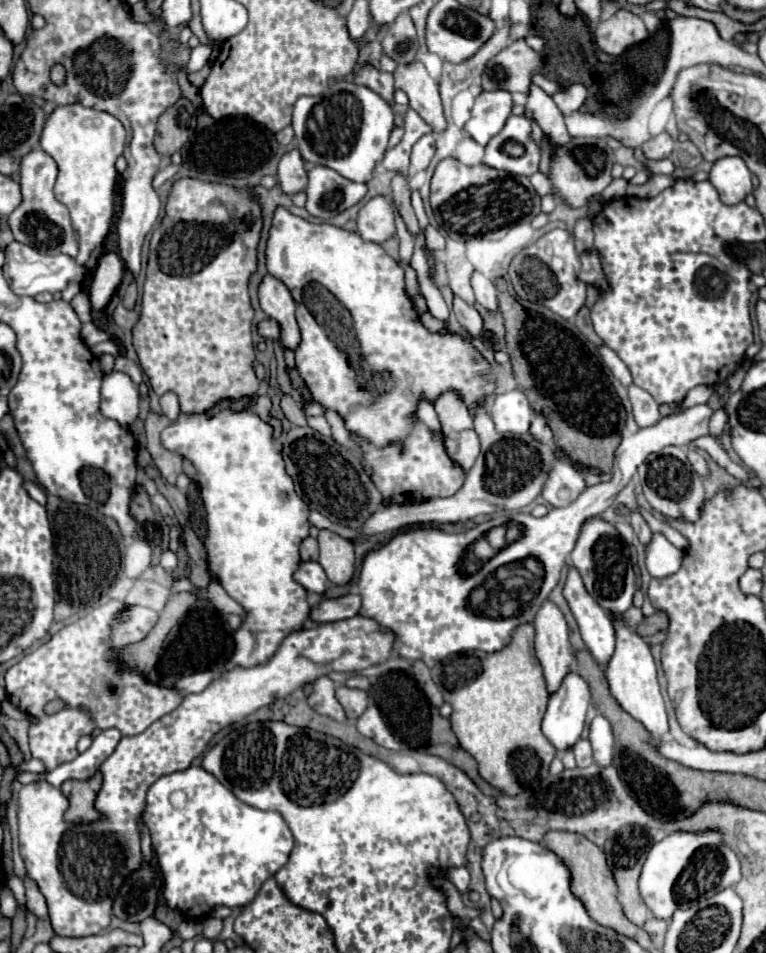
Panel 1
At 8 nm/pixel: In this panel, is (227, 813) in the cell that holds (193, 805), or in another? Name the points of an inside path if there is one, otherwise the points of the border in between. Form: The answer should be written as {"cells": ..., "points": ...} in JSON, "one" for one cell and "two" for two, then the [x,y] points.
{"cells":"one","points":[[224,803]]}

